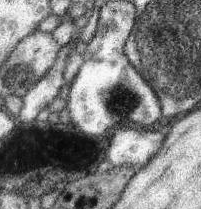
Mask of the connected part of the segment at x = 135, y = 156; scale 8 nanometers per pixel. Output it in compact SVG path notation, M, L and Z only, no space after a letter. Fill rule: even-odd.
M116 127L108 140L106 159L113 167L135 165L141 168L158 152L163 137L158 131Z

